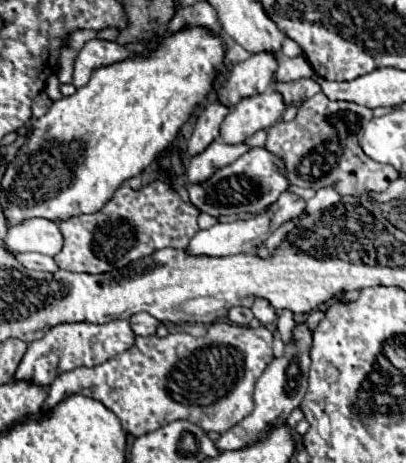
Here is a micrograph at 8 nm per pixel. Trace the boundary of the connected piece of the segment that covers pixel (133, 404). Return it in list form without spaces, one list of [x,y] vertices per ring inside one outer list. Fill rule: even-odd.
[[[213,323],[209,325],[205,337],[193,337],[189,333],[169,333],[167,337],[135,337],[133,347],[117,357],[95,365],[95,367],[77,367],[73,371],[61,373],[49,387],[49,397],[43,409],[57,405],[61,399],[69,395],[85,395],[97,401],[103,401],[107,409],[111,409],[123,429],[135,437],[145,435],[171,423],[175,419],[187,419],[199,425],[203,431],[225,433],[241,419],[245,419],[253,411],[253,385],[263,373],[263,369],[273,359],[273,333],[265,327],[241,327],[231,323]]]

